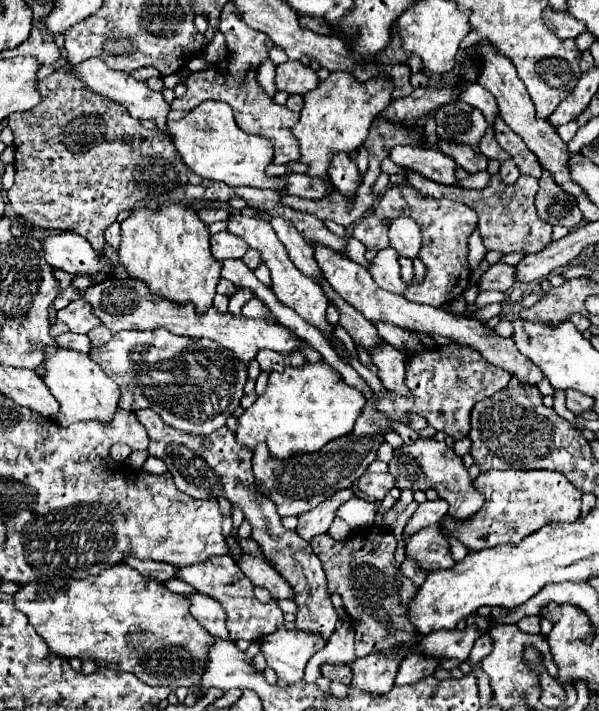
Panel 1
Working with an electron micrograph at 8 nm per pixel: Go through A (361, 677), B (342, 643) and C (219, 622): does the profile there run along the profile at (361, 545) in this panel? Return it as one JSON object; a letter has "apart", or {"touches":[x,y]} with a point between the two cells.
{"A":{"touches":[367,655]},"B":{"touches":[354,636]},"C":"apart"}

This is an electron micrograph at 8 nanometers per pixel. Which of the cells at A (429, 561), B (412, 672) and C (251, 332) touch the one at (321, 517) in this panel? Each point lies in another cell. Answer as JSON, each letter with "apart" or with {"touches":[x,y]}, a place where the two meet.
{"A":"apart","B":"apart","C":"apart"}

